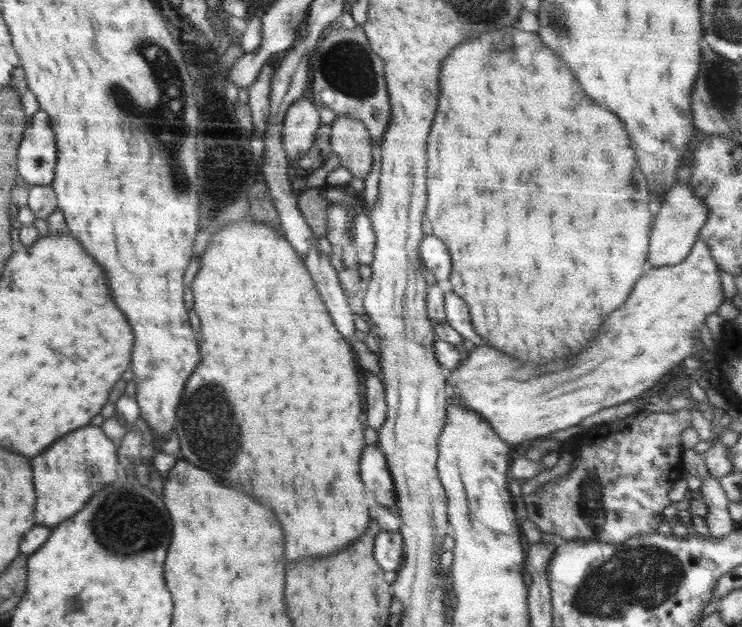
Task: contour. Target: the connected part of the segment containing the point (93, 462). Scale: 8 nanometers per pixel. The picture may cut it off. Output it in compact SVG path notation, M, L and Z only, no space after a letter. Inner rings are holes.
M84 426L72 432L72 436L64 435L58 442L54 442L44 452L44 456L36 456L32 460L32 468L36 468L36 490L37 498L35 503L36 525L55 527L64 520L74 516L84 505L105 485L116 480L116 466L118 444L104 434L104 431L97 426Z

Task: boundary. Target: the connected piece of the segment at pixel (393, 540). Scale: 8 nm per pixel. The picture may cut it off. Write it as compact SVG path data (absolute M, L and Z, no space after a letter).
M381 530L373 542L373 557L380 568L395 574L405 557L403 538L399 531Z

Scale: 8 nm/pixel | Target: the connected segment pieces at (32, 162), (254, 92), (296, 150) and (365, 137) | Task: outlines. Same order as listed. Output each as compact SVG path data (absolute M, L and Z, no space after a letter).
M38 112L24 132L24 144L20 144L20 176L26 186L54 182L58 159L50 118L46 112Z
M264 65L260 74L257 74L254 83L248 90L248 106L252 111L252 121L254 131L263 139L266 127L268 125L268 116L270 108L270 84L275 68L270 65Z
M309 96L296 100L283 121L282 145L291 161L302 158L314 146L315 133L322 122Z
M338 115L332 122L330 149L353 178L363 179L370 172L373 164L371 148L371 136L360 120Z

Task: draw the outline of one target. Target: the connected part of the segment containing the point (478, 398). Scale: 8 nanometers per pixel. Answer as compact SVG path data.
M698 239L682 262L672 266L648 268L636 281L629 297L604 319L600 332L594 338L596 342L590 342L588 350L584 350L580 356L574 356L568 364L548 364L546 372L538 372L536 368L526 368L524 362L512 360L510 356L491 346L480 345L468 353L461 364L458 364L458 368L447 373L449 394L459 396L463 404L467 404L470 410L489 422L496 434L508 444L519 445L525 440L547 436L579 424L602 408L651 395L654 386L667 379L672 369L678 369L684 358L693 356L696 351L695 336L705 323L706 316L714 314L723 299L719 268L712 258L708 244Z

